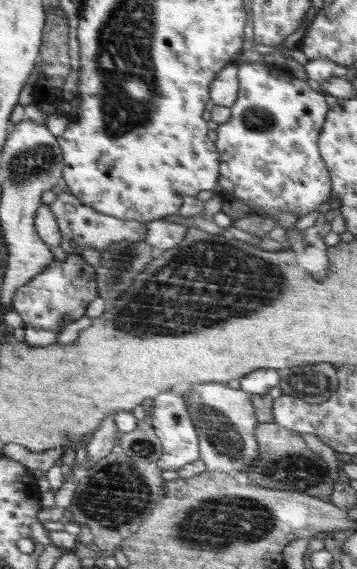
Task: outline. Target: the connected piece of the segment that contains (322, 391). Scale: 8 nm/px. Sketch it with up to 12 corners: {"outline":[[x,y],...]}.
{"outline":[[337,366],[279,368],[284,395],[320,404],[334,394]]}

